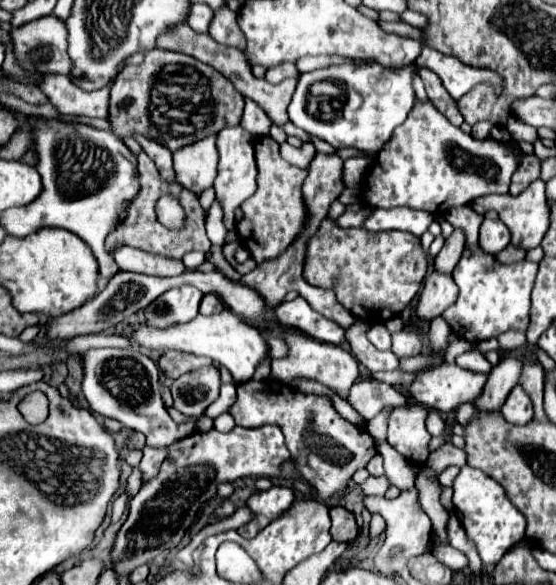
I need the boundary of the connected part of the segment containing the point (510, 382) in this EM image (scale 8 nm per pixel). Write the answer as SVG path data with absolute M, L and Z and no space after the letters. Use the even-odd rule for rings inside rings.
M502 359L496 367L492 367L488 381L480 393L480 397L474 401L474 405L482 411L498 411L508 397L510 389L518 383L522 371L522 363L516 359Z

